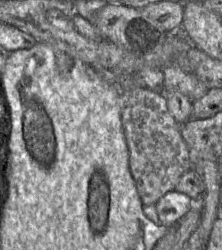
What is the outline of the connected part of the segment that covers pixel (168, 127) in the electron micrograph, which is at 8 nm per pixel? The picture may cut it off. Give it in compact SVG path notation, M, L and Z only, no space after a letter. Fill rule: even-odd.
M135 87L121 94L121 120L129 150L129 167L143 205L156 204L167 192L175 190L180 177L191 169L190 150L183 139L181 125L170 113L163 94Z

